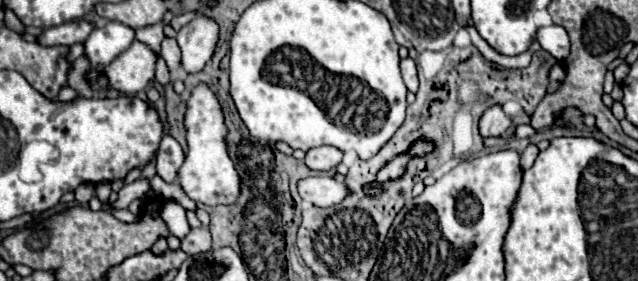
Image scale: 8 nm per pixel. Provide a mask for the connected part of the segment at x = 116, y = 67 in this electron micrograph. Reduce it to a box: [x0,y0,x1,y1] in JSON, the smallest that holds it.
[102,40,156,96]

